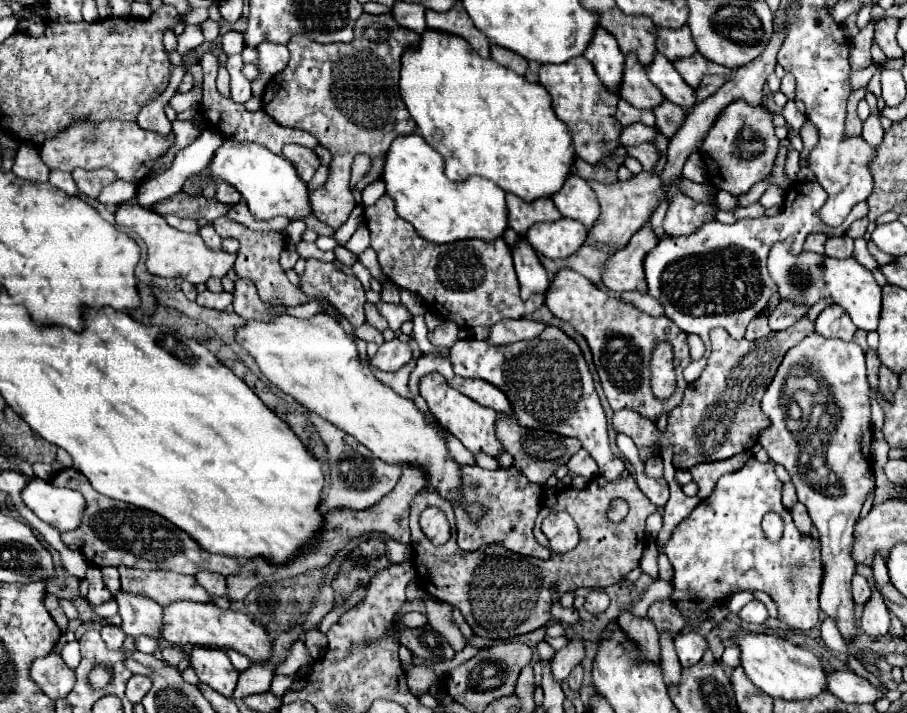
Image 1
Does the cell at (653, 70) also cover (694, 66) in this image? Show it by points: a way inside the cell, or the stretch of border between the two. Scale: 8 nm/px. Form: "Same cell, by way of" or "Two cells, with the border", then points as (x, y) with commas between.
Two cells, with the border (674, 63), (674, 68), (680, 73), (685, 83), (688, 83), (689, 87), (695, 89)

